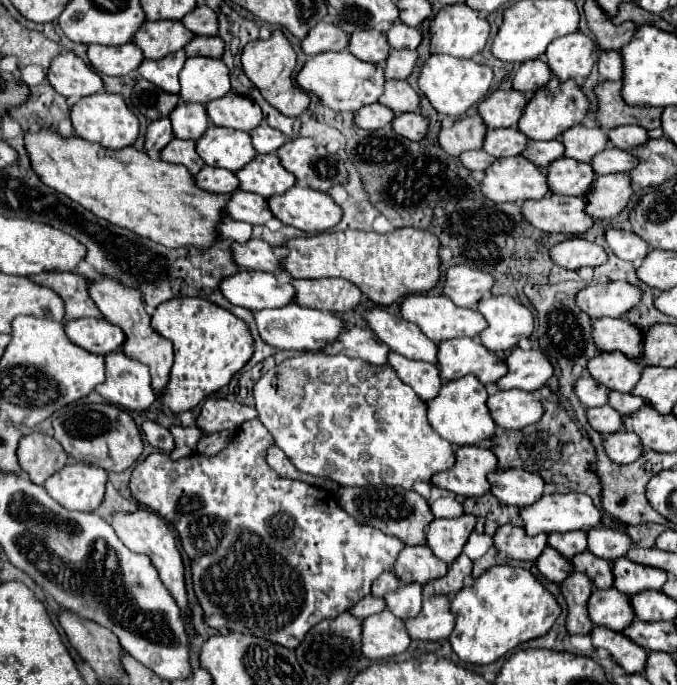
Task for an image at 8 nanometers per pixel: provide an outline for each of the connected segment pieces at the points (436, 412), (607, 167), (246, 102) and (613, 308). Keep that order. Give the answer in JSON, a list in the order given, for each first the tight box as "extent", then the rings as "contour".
[{"extent":[428,374,496,448],"contour":[[[472,374],[444,384],[440,388],[438,396],[428,402],[428,420],[434,428],[434,432],[438,436],[442,436],[444,440],[448,440],[454,448],[470,446],[480,440],[492,438],[496,432],[496,426],[494,426],[494,418],[490,418],[486,398],[488,398],[488,394],[486,394],[484,384],[478,382],[478,378],[474,378]]]},{"extent":[590,146,638,174],"contour":[[[608,146],[600,154],[596,154],[590,164],[594,166],[596,174],[614,174],[614,172],[630,172],[634,164],[638,164],[638,160],[626,150]]]},{"extent":[206,92,262,132],"contour":[[[232,92],[218,100],[212,100],[206,106],[206,112],[214,126],[226,126],[242,132],[250,132],[262,122],[260,106],[252,98],[238,96]]]},{"extent":[576,280,642,320],"contour":[[[626,280],[604,284],[596,282],[576,294],[576,304],[594,320],[604,316],[622,318],[622,314],[628,314],[638,304],[638,298],[642,298],[640,286]]]}]

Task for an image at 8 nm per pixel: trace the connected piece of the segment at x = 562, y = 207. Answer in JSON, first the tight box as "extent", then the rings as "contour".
{"extent":[522,196,594,234],"contour":[[[544,196],[540,200],[526,200],[522,204],[524,218],[542,232],[584,234],[594,220],[586,214],[586,202],[578,196]]]}

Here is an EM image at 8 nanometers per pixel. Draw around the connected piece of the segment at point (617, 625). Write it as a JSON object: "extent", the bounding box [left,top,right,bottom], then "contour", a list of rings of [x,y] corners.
{"extent":[588,588,634,632],"contour":[[[618,588],[594,590],[588,600],[588,612],[596,626],[606,626],[616,632],[622,632],[634,620],[630,596],[622,594]]]}

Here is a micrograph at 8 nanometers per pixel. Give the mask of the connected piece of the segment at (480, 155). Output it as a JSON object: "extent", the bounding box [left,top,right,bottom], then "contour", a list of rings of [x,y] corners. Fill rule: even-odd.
{"extent":[460,150,496,170],"contour":[[[472,150],[472,152],[460,154],[460,162],[462,162],[468,170],[486,170],[490,164],[496,162],[496,158],[490,156],[490,154],[486,154],[484,150]]]}

